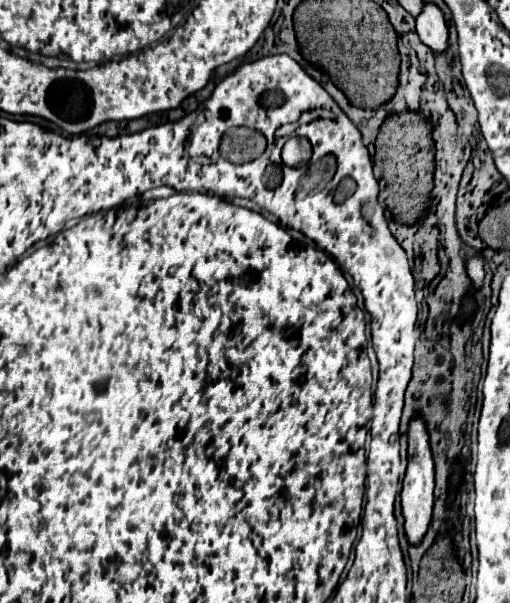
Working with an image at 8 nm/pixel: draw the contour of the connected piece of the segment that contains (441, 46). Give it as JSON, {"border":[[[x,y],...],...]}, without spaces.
{"border":[[[424,4],[422,14],[416,18],[416,32],[420,40],[434,52],[444,54],[448,48],[448,28],[438,6]]]}

